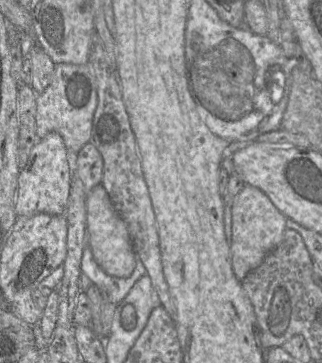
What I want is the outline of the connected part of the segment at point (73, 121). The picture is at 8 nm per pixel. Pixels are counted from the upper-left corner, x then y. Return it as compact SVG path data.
M87 63L83 65L57 64L50 85L43 93L37 95L37 136L41 139L51 132L56 132L61 135L67 152L78 153L90 141L97 102L96 79Z

